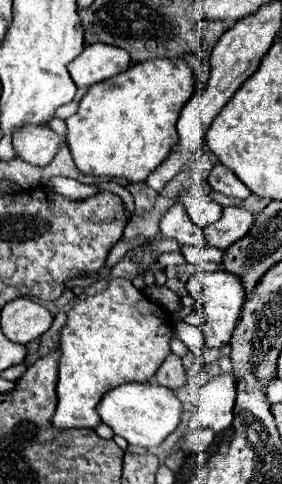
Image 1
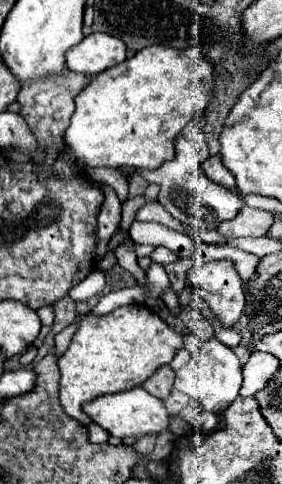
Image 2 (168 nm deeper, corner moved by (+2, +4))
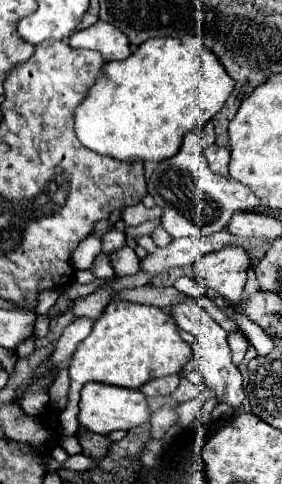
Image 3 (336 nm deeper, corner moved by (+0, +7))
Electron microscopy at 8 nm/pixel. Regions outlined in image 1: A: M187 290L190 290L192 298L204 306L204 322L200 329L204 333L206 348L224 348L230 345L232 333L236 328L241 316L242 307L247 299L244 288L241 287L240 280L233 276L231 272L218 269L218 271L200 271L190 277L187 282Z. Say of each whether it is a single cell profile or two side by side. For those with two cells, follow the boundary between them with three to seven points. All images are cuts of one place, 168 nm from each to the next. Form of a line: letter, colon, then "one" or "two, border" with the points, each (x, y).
A: one

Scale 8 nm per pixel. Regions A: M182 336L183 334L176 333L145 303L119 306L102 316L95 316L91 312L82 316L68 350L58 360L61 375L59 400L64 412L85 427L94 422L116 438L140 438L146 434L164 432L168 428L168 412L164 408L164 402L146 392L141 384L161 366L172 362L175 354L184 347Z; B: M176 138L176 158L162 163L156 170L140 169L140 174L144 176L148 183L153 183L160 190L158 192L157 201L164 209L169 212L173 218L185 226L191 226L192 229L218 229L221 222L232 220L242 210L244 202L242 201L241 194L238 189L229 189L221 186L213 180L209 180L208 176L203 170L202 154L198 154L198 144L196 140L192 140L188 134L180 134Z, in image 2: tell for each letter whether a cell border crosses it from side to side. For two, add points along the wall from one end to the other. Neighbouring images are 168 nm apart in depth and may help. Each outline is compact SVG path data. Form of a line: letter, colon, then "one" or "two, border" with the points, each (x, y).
A: two, border (141, 385), (124, 391), (103, 393), (87, 401), (81, 409), (92, 421)
B: one

